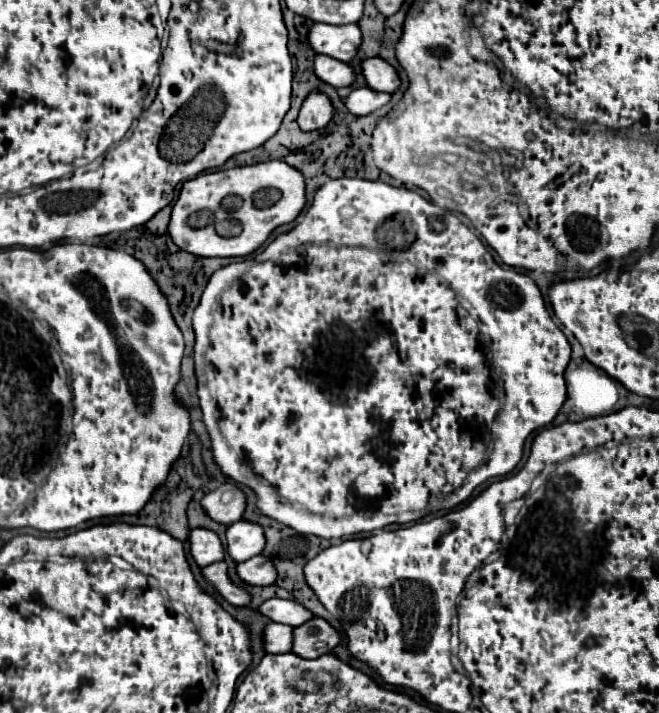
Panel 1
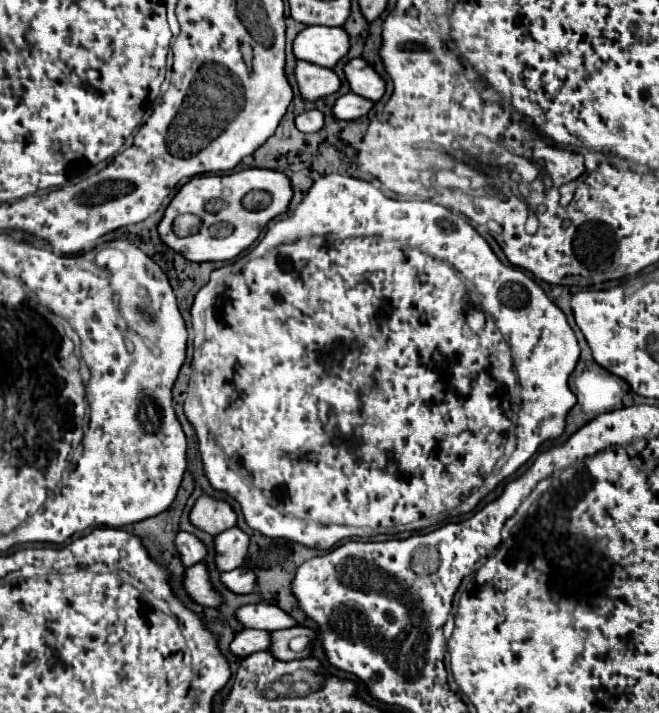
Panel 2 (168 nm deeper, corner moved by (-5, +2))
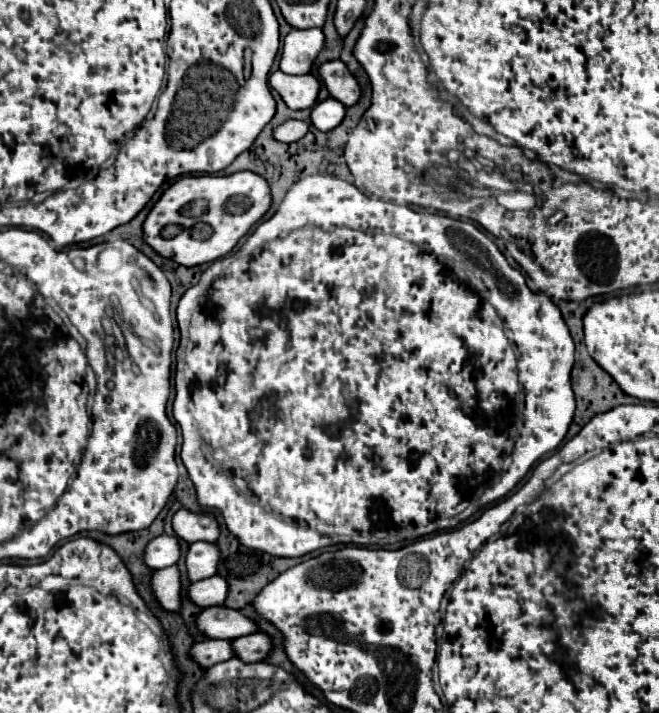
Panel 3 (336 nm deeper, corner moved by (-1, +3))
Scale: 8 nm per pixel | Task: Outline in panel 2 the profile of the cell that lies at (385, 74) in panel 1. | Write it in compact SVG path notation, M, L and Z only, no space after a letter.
M363 57L351 59L345 65L345 77L351 85L351 91L361 97L379 101L385 93L385 79Z

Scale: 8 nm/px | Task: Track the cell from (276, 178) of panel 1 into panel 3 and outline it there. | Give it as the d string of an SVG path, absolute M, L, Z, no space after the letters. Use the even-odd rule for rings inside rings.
M235 172L231 176L185 176L173 182L161 198L149 210L143 222L143 240L161 256L175 260L181 266L199 266L213 262L225 254L229 254L241 236L249 232L249 228L261 220L261 216L271 206L269 184L255 172ZM231 196L247 196L251 200L251 208L245 214L233 216L225 212L225 202ZM167 224L181 226L181 234L173 240L163 240L161 230Z

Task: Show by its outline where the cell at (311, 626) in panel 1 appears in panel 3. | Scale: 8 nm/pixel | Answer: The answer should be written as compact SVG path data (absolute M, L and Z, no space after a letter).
M255 632L255 634L235 638L231 642L231 648L233 648L235 658L239 658L239 660L243 660L247 664L261 662L267 656L269 648L271 648L271 638L267 634Z

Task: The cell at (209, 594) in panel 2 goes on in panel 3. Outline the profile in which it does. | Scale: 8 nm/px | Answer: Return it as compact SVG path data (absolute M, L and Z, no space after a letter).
M167 566L163 570L151 572L151 590L159 606L167 612L177 612L181 608L181 584L177 566Z

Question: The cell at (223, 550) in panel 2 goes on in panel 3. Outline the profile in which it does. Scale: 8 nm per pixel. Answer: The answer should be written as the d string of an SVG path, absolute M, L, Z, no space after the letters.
M209 542L191 544L185 556L185 564L187 564L189 582L211 578L217 572L217 564L219 564L217 544L209 544Z

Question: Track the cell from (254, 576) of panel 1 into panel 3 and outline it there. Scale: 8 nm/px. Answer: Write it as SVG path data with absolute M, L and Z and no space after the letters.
M211 576L205 580L193 582L187 588L187 598L199 608L221 606L223 600L227 598L227 582L221 576Z

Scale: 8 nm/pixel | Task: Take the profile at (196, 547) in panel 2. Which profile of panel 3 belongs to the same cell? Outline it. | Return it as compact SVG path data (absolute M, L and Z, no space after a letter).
M157 536L147 544L143 552L143 562L149 568L157 570L157 568L167 568L177 564L179 556L181 556L181 550L175 536Z

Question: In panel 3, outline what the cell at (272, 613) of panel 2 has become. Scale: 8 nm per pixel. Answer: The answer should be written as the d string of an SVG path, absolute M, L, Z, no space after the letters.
M211 606L201 610L195 618L195 626L205 638L215 640L235 640L257 630L251 618L225 606Z

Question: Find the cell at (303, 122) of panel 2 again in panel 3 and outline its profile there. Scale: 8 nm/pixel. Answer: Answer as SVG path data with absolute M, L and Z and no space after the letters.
M287 120L287 122L283 122L279 128L275 128L273 138L275 138L277 142L291 144L291 142L301 140L301 138L307 134L307 130L309 130L307 122L299 122L299 120Z

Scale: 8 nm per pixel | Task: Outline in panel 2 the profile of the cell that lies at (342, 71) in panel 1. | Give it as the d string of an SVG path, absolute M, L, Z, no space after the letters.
M297 61L295 77L299 81L301 97L305 101L321 99L339 91L341 87L341 79L333 69L323 69L321 65L311 65L309 61Z

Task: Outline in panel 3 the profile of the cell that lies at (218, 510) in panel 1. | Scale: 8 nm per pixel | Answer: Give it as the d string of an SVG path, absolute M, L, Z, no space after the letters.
M177 510L173 516L173 532L187 544L215 542L219 538L217 520L209 514L193 514L189 510Z

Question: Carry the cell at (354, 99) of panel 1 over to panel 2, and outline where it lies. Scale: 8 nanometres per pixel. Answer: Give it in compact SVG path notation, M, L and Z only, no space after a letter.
M347 93L347 95L339 97L337 103L333 105L333 115L337 119L353 121L353 119L359 119L359 117L367 115L373 107L375 107L375 101L367 101L359 95L355 95L355 93Z

